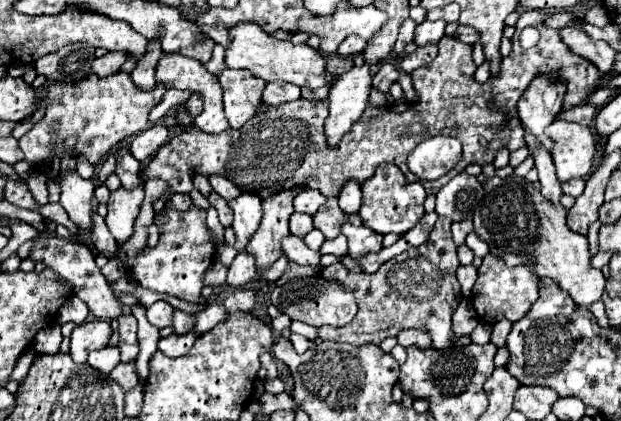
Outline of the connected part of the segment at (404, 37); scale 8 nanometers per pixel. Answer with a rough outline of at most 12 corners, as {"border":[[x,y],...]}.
{"border":[[411,18],[401,24],[395,52],[403,52],[405,44],[415,36]]}

